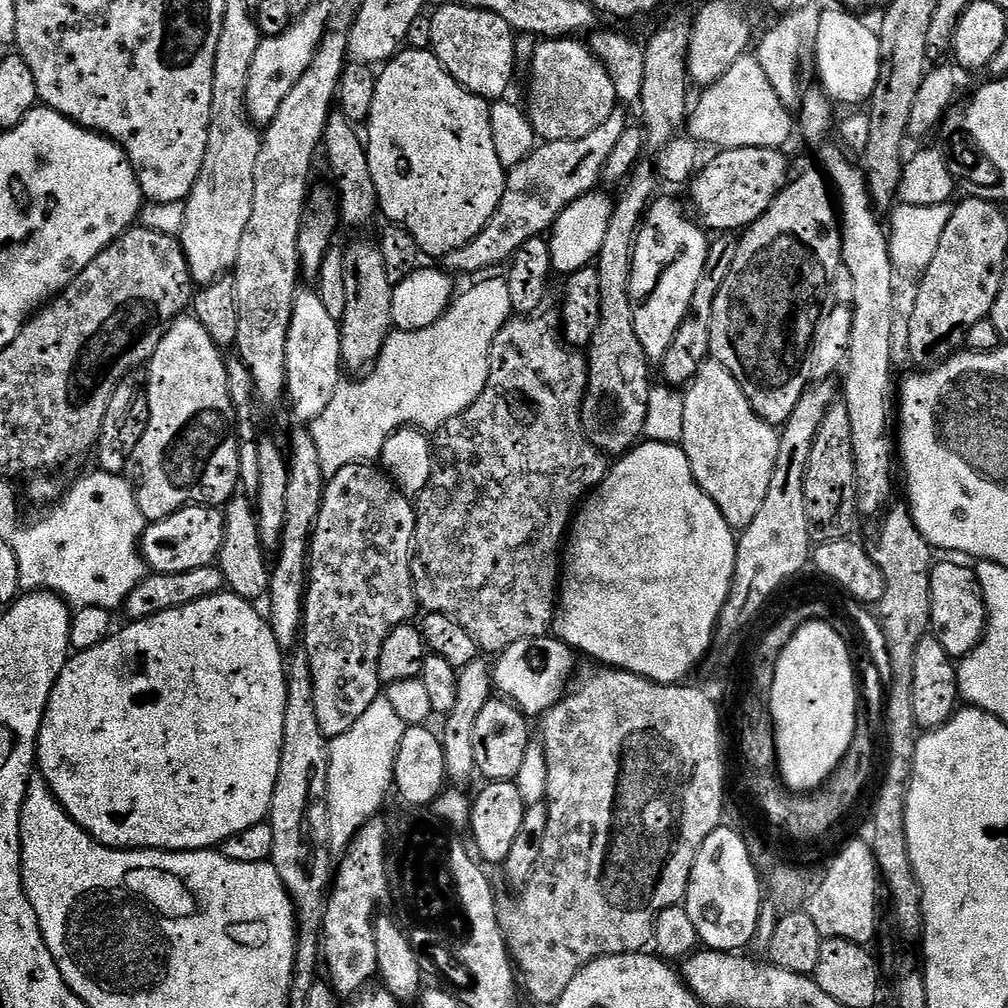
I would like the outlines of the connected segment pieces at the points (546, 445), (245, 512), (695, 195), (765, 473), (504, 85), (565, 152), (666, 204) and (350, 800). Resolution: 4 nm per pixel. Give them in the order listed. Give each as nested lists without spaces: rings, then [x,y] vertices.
[[[545,314],[530,315],[527,318],[513,318],[506,321],[502,330],[492,343],[492,358],[488,381],[482,394],[465,412],[450,418],[435,433],[434,455],[436,468],[432,472],[426,490],[415,497],[416,510],[416,551],[412,558],[412,577],[416,591],[416,603],[425,613],[437,612],[454,618],[470,638],[474,638],[481,653],[499,654],[514,642],[533,640],[552,632],[552,622],[556,619],[558,603],[558,585],[562,579],[562,549],[570,525],[582,501],[604,480],[610,467],[610,460],[605,453],[596,448],[588,439],[582,419],[584,394],[588,391],[588,357],[583,351],[564,343],[557,321]]]
[[[237,494],[228,501],[223,509],[226,522],[226,534],[222,542],[222,550],[218,557],[218,567],[224,575],[227,591],[241,596],[249,602],[260,602],[268,595],[268,587],[272,581],[269,553],[266,551],[262,538],[258,534],[256,506],[249,497]]]
[[[779,148],[717,151],[717,156],[697,171],[690,184],[692,204],[696,207],[699,223],[712,234],[747,230],[758,217],[768,212],[774,198],[790,179],[788,160],[784,154]]]
[[[707,359],[683,393],[686,415],[682,447],[698,486],[722,510],[733,530],[743,530],[758,518],[770,478],[778,462],[780,433],[767,424],[738,386],[738,378],[714,359]]]
[[[459,2],[444,4],[431,13],[431,51],[442,62],[446,71],[466,90],[478,94],[483,100],[495,102],[509,95],[508,87],[516,76],[517,33],[498,14],[462,6]]]
[[[612,112],[610,118],[606,118],[606,122],[598,126],[598,130],[586,134],[586,138],[565,140],[562,144],[553,140],[541,143],[532,151],[532,155],[514,166],[507,173],[502,202],[498,210],[494,210],[494,218],[490,218],[482,234],[478,234],[475,240],[446,257],[447,267],[453,273],[484,274],[487,273],[484,272],[487,268],[492,268],[503,260],[511,261],[528,239],[543,237],[551,229],[558,214],[562,214],[562,210],[570,206],[570,202],[582,198],[601,183],[606,158],[610,158],[618,138],[622,138],[624,129],[630,124],[630,120],[627,120],[622,112]]]
[[[657,198],[649,204],[640,233],[636,235],[630,284],[635,306],[635,334],[652,362],[661,361],[670,348],[692,308],[694,292],[698,290],[706,266],[710,236],[695,219],[692,220],[684,217],[684,208],[678,201]]]
[[[386,698],[370,702],[370,707],[346,734],[331,737],[330,778],[328,779],[328,809],[332,811],[332,847],[347,848],[362,826],[381,815],[380,807],[392,792],[395,778],[395,759],[398,758],[406,725]]]

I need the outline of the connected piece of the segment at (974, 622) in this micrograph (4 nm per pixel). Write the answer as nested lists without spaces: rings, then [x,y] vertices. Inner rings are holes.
[[[955,559],[933,563],[930,574],[930,625],[931,635],[942,642],[942,650],[959,662],[969,656],[980,645],[984,631],[988,629],[988,611],[984,601],[984,591],[976,577],[975,567],[955,564]]]

